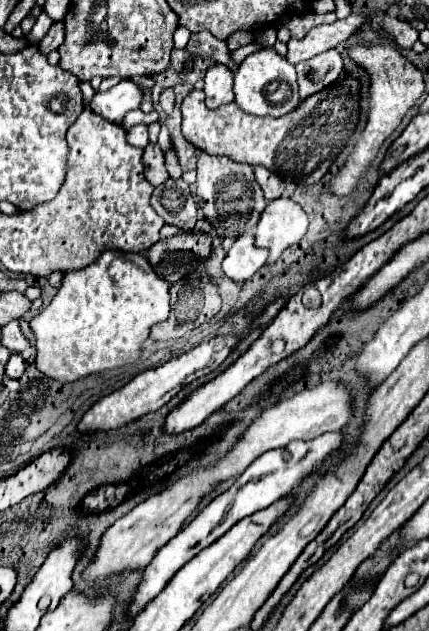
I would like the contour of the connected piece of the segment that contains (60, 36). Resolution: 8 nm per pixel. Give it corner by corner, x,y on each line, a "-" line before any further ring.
54,22
52,24
52,28
50,28
50,32
42,38
42,42
38,44
38,50
40,50
40,54
50,54
52,50
58,50
58,46
62,44
62,40
64,40
64,24
62,22

